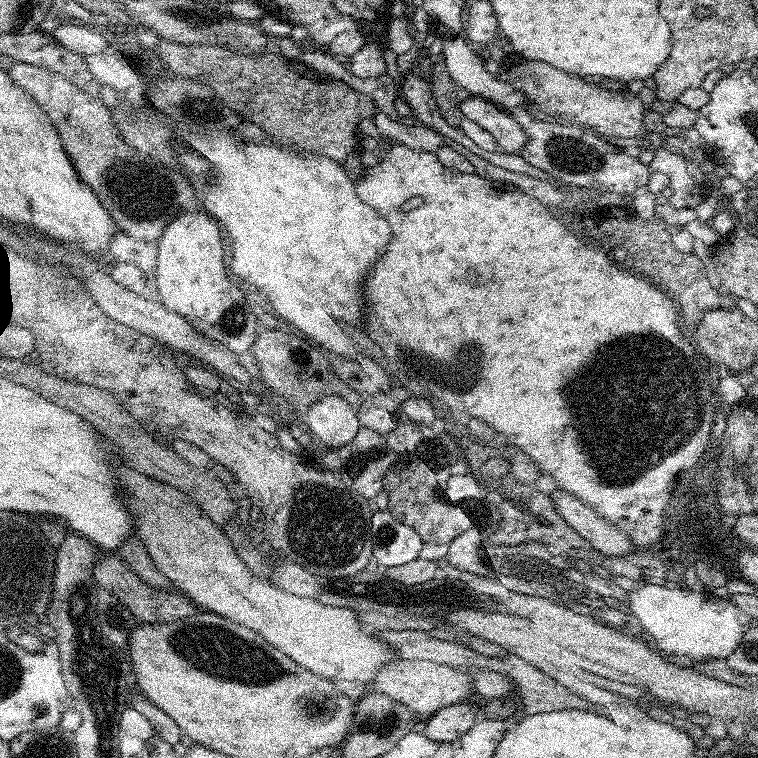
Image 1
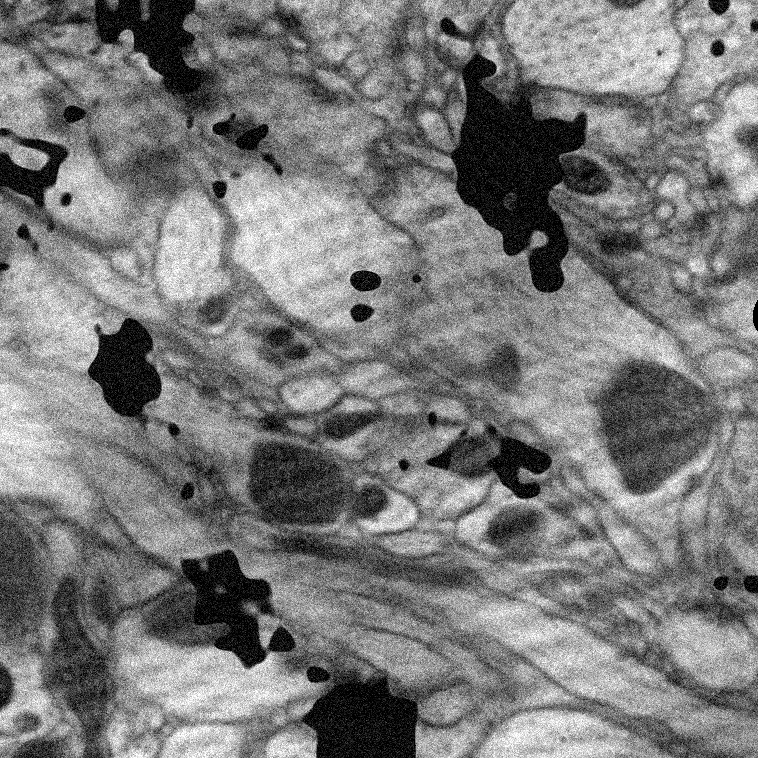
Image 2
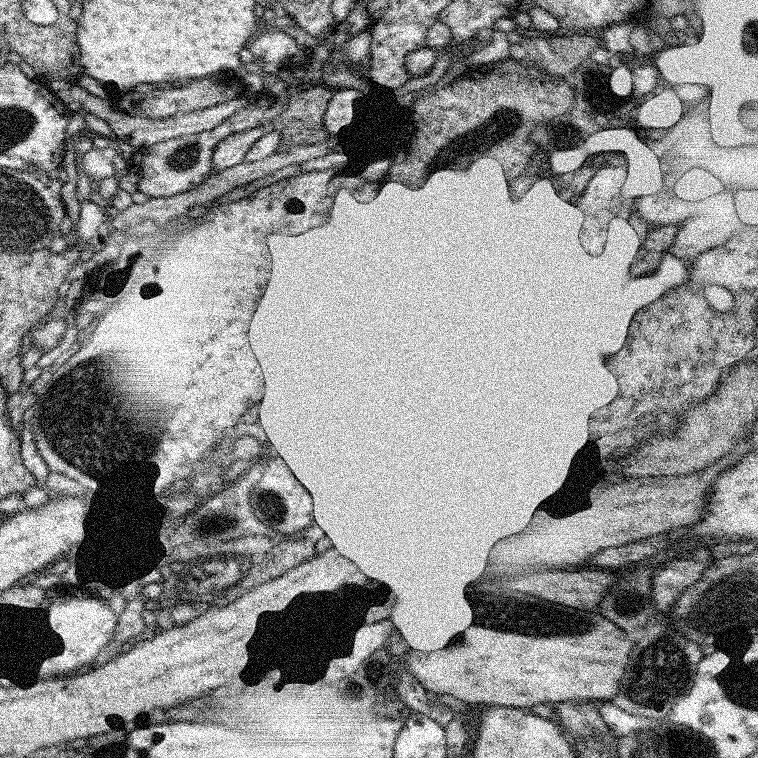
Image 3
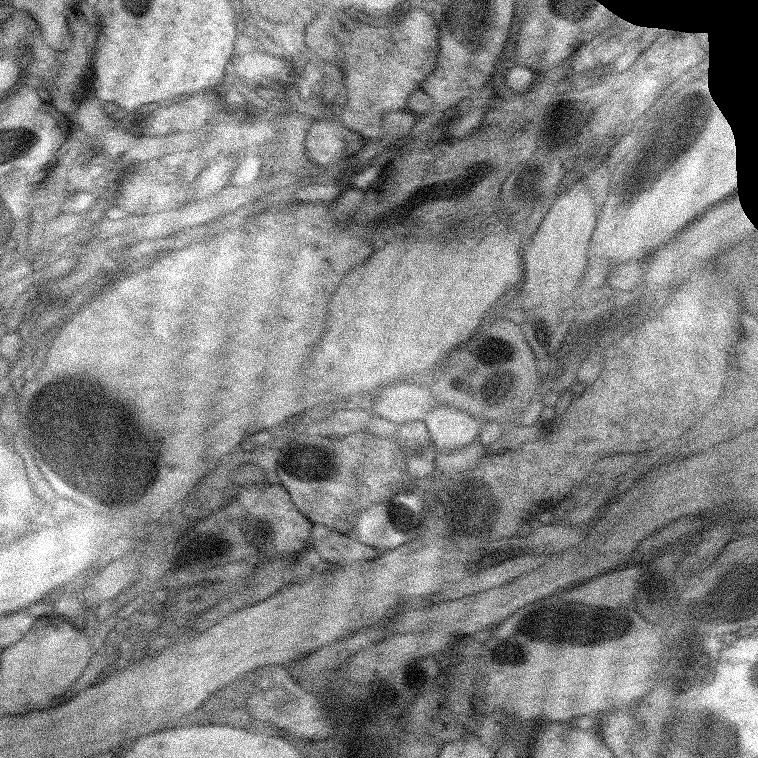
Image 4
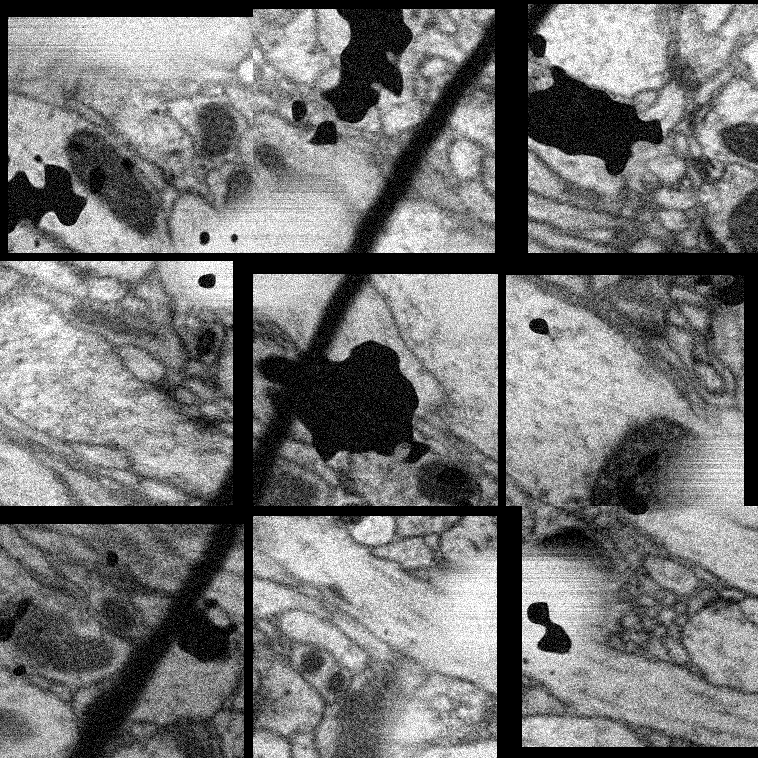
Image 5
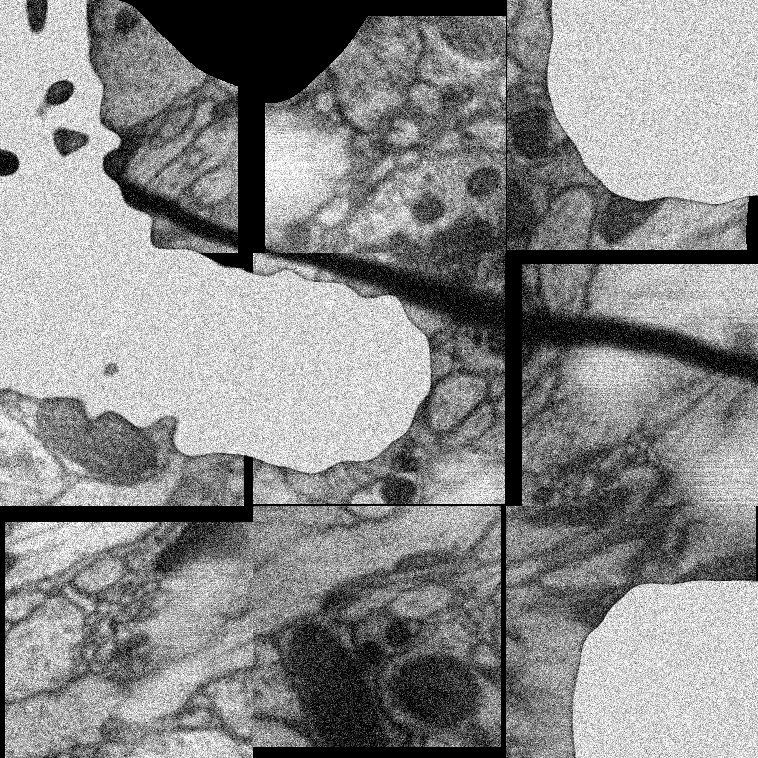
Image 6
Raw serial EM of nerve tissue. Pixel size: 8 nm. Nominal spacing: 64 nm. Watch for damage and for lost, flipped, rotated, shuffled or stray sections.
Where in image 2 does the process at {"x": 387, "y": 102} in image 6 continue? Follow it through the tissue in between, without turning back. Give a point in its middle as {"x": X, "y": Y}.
{"x": 376, "y": 12}

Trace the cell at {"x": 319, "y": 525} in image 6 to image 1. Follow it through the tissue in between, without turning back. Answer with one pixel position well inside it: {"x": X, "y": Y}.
{"x": 421, "y": 571}

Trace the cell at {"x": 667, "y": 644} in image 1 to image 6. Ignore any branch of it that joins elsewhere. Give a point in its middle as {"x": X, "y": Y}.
{"x": 40, "y": 654}

